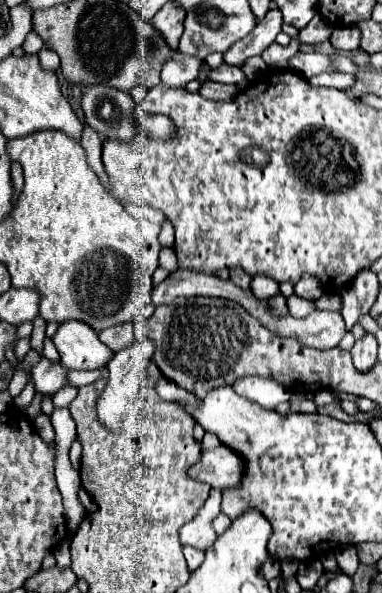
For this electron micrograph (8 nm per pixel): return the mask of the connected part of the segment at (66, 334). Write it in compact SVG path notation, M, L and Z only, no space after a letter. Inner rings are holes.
M78 320L62 322L52 342L60 354L60 364L68 370L98 370L114 356L110 348L98 340L98 334Z

